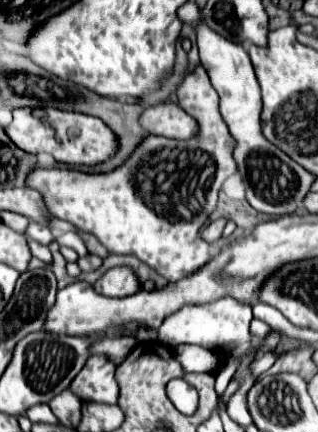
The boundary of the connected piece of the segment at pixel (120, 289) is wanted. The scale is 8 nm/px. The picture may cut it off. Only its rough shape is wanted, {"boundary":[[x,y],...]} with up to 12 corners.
{"boundary":[[113,267],[93,287],[105,297],[141,289],[131,267]]}

